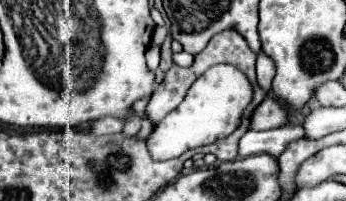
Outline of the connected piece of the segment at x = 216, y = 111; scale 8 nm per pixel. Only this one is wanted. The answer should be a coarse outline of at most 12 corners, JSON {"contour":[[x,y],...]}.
{"contour":[[209,67],[153,125],[155,161],[215,143],[239,125],[253,87]]}

